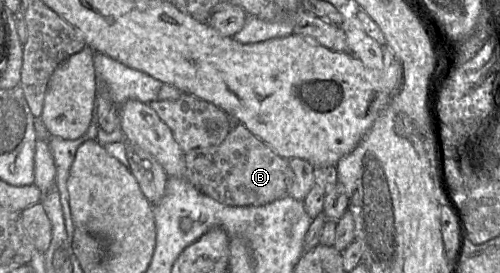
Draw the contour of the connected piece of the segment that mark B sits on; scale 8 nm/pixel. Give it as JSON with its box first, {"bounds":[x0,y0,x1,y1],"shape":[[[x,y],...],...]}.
{"bounds":[185,123,292,206],"shape":[[[241,123],[234,124],[221,144],[185,152],[185,163],[186,179],[226,205],[263,206],[289,194],[292,180],[289,159],[278,155]]]}

